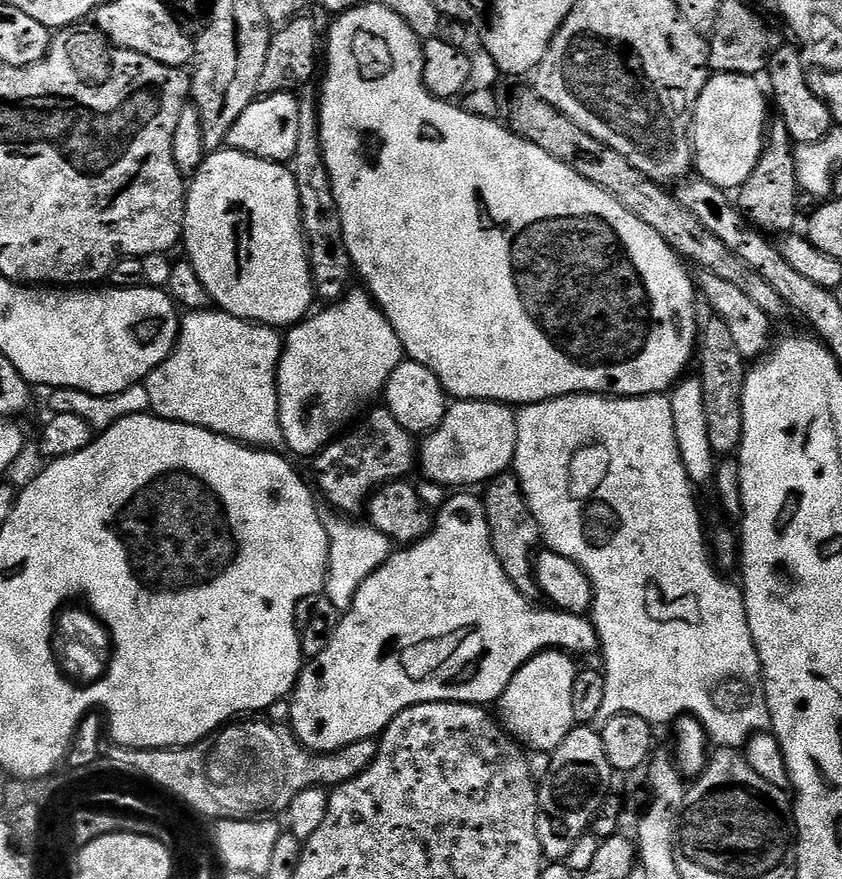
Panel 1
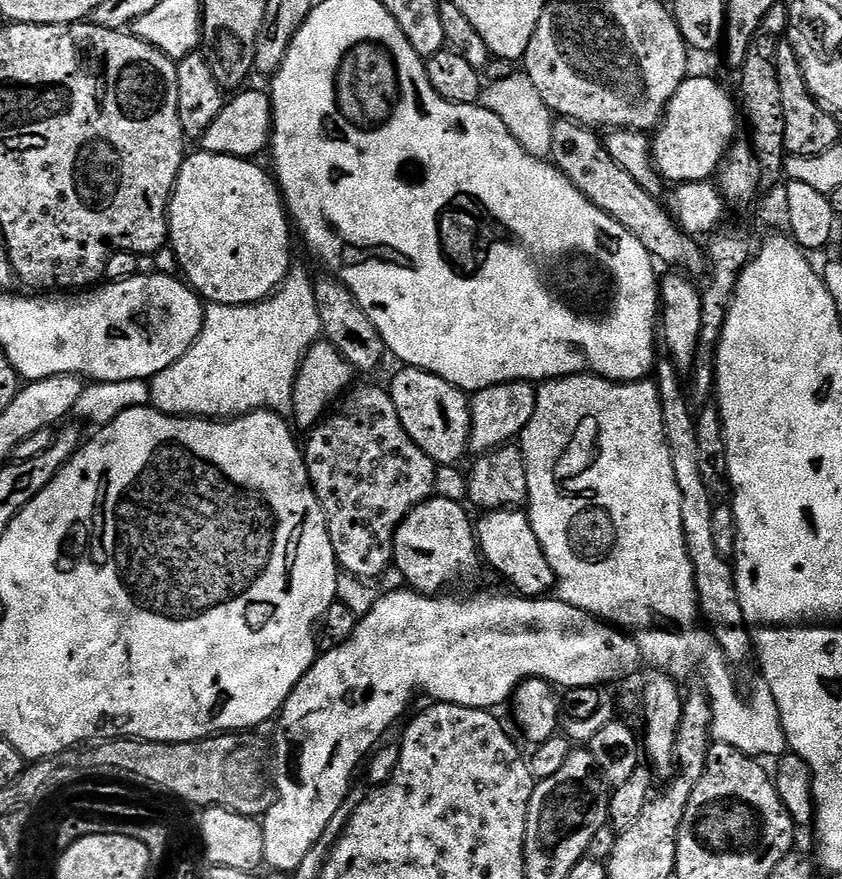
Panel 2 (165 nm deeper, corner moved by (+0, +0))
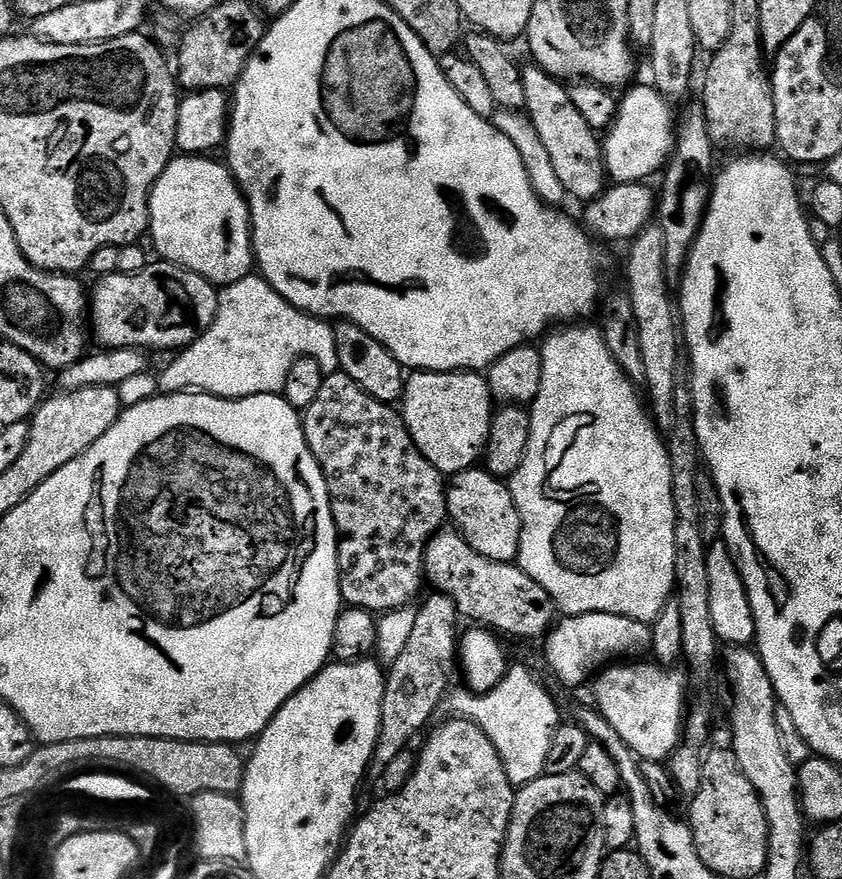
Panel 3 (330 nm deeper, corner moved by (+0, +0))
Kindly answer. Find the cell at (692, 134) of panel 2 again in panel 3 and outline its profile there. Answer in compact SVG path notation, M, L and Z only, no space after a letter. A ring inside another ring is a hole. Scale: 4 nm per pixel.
M651 83L637 88L629 87L625 96L619 97L620 109L616 121L603 137L604 171L609 181L616 184L639 184L647 181L667 165L676 142L673 105Z

